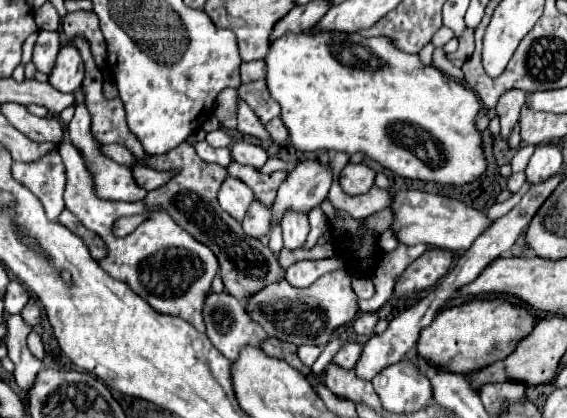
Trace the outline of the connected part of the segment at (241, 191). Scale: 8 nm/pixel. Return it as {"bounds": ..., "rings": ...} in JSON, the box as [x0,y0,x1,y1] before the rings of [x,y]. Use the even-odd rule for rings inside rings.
{"bounds":[218,176,254,222],"rings":[[[228,176],[218,192],[218,202],[230,216],[234,216],[234,220],[242,222],[250,204],[254,202],[254,194],[246,184],[242,184],[242,180]]]}

